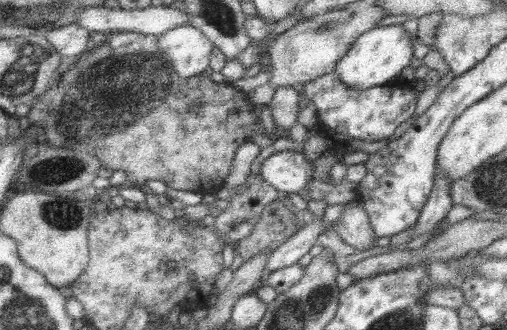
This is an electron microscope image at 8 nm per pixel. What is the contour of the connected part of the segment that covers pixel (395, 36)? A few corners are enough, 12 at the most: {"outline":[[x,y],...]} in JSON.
{"outline":[[400,24],[354,40],[333,71],[350,89],[386,84],[412,60]]}

